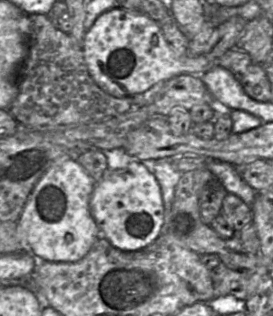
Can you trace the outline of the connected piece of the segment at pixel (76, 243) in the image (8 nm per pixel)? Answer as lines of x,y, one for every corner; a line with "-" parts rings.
58,158
34,186
18,219
17,231
25,252
53,262
76,262
83,258
97,238
102,236
89,207
94,186
94,179
78,161
70,158

